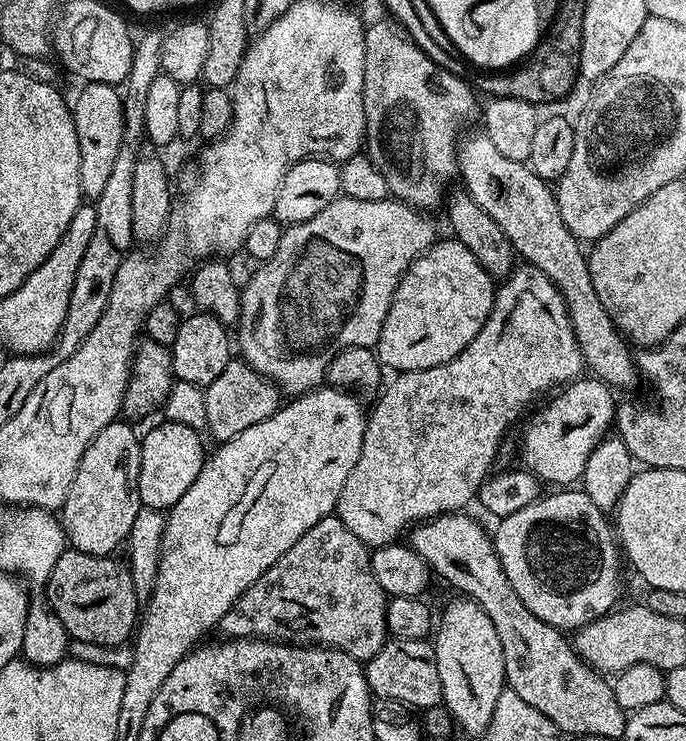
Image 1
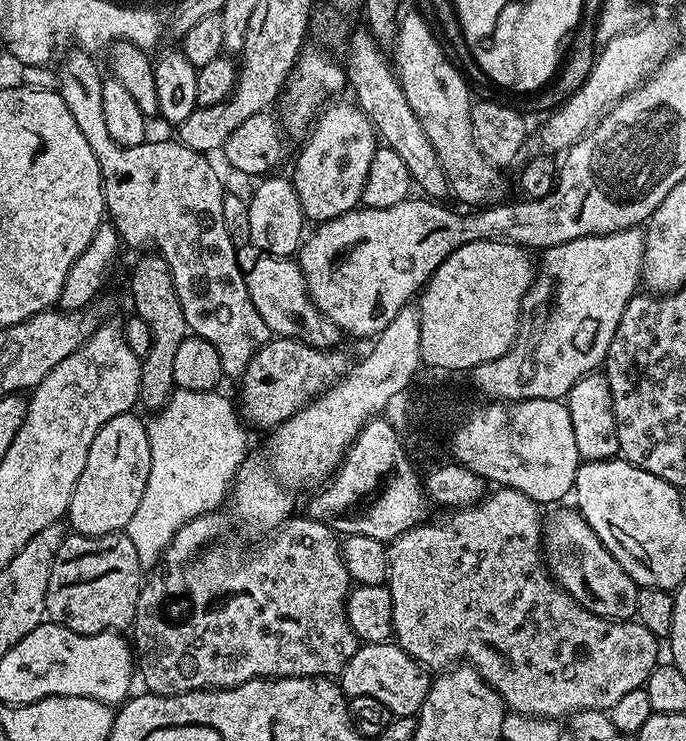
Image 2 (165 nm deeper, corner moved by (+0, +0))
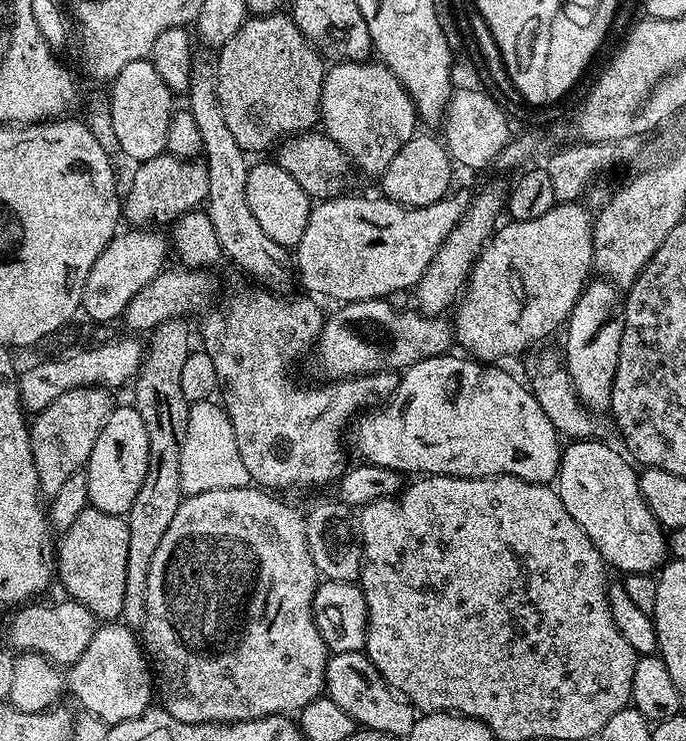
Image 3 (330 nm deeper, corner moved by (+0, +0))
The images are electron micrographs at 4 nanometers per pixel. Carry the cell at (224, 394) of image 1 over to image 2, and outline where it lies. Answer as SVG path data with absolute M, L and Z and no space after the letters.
M291 338L269 339L257 350L254 358L250 358L244 375L239 377L239 411L248 424L271 430L321 396L329 386L337 384L349 367L350 360L340 350L312 348L303 340Z

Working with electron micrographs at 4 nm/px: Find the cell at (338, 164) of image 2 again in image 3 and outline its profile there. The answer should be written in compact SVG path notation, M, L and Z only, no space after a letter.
M344 60L331 65L324 73L324 85L320 95L320 118L319 123L322 130L331 138L340 149L348 155L349 161L356 164L372 178L379 178L390 166L390 161L394 159L394 154L402 150L410 138L417 135L418 117L416 107L410 98L410 94L398 82L383 62L361 62L359 60Z

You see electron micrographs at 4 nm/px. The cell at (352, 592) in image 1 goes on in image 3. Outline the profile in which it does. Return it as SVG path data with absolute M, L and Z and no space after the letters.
M259 486L236 489L208 490L206 493L185 495L177 514L170 521L166 534L153 554L149 577L146 578L146 608L142 627L142 647L154 673L154 688L164 711L191 724L232 724L235 720L257 720L263 716L283 716L299 713L324 692L324 675L330 655L326 642L316 625L312 603L318 583L314 558L310 558L308 535L303 511L275 500L271 491Z

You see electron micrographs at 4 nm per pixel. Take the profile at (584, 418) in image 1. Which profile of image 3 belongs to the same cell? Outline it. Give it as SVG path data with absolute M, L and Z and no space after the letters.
M463 355L426 358L403 369L395 392L383 406L368 410L355 421L359 459L405 474L425 476L517 476L526 482L548 484L560 470L562 437L538 406L534 394L500 366Z

